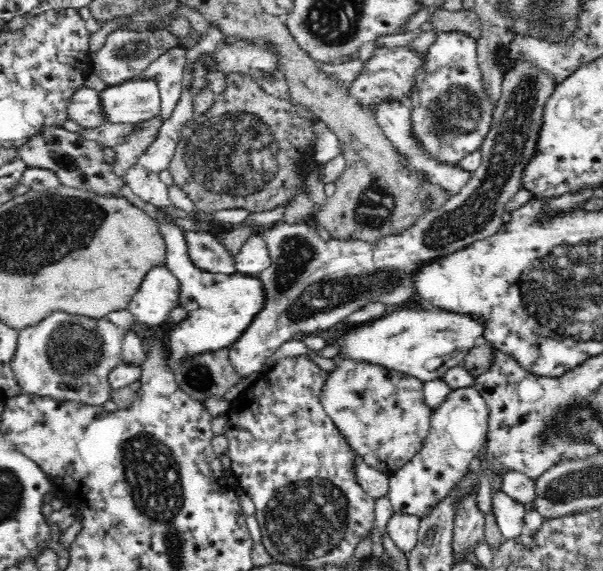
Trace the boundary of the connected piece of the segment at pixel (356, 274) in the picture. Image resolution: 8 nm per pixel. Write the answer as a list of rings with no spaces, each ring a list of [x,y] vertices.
[[[518,59],[507,71],[504,71],[500,83],[500,96],[495,102],[490,132],[486,135],[480,150],[481,165],[470,175],[466,184],[455,192],[436,210],[428,209],[408,228],[386,233],[375,241],[363,238],[332,237],[322,240],[317,234],[317,226],[312,221],[295,223],[278,222],[272,229],[259,233],[265,239],[271,255],[271,266],[263,270],[256,278],[264,289],[264,300],[260,312],[257,312],[244,329],[244,332],[229,347],[229,359],[240,376],[248,376],[262,371],[268,357],[279,346],[290,340],[304,338],[314,332],[322,332],[342,324],[348,315],[358,311],[366,304],[380,303],[384,306],[404,306],[412,302],[417,295],[415,276],[422,268],[436,260],[451,256],[478,240],[495,236],[503,228],[502,216],[506,214],[506,204],[514,198],[518,190],[524,189],[524,176],[527,166],[539,152],[540,130],[544,121],[544,106],[560,83],[556,75],[540,69],[530,59]]]

